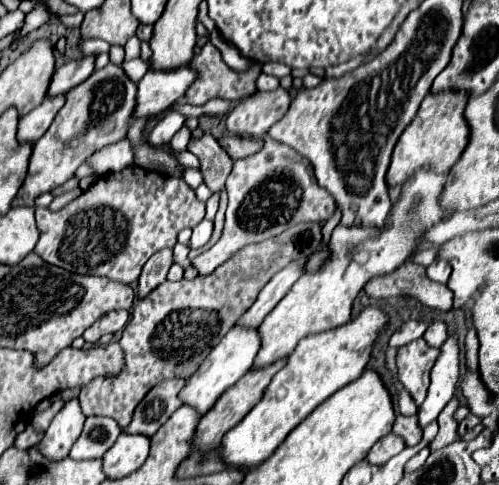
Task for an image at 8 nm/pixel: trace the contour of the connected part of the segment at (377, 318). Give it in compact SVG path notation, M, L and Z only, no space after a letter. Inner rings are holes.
M366 306L350 322L302 338L296 350L288 356L286 366L272 378L262 400L246 414L246 418L236 424L222 440L222 460L232 468L254 468L262 464L272 452L284 442L284 438L294 430L316 406L330 398L336 390L354 382L366 368L374 342L378 334L388 326L390 316L376 308Z

